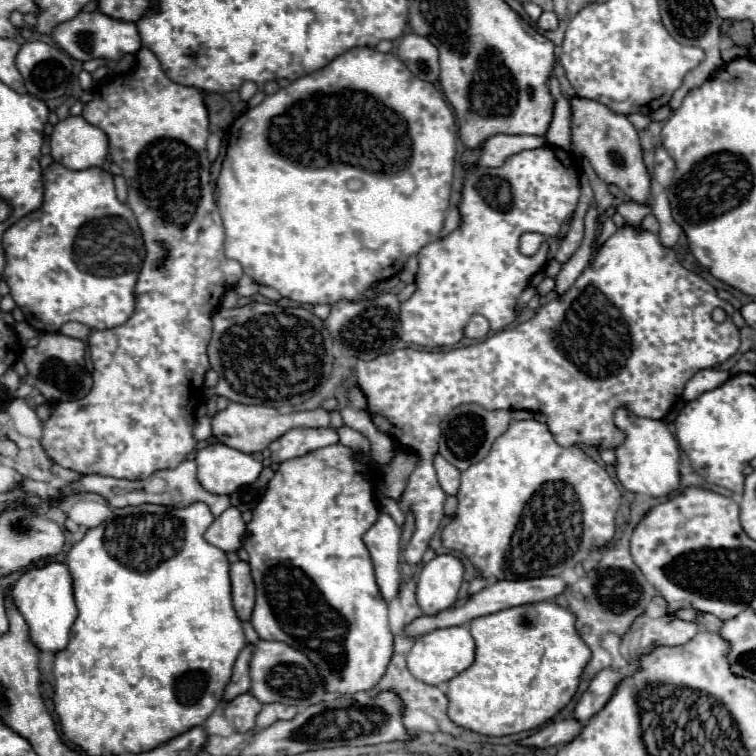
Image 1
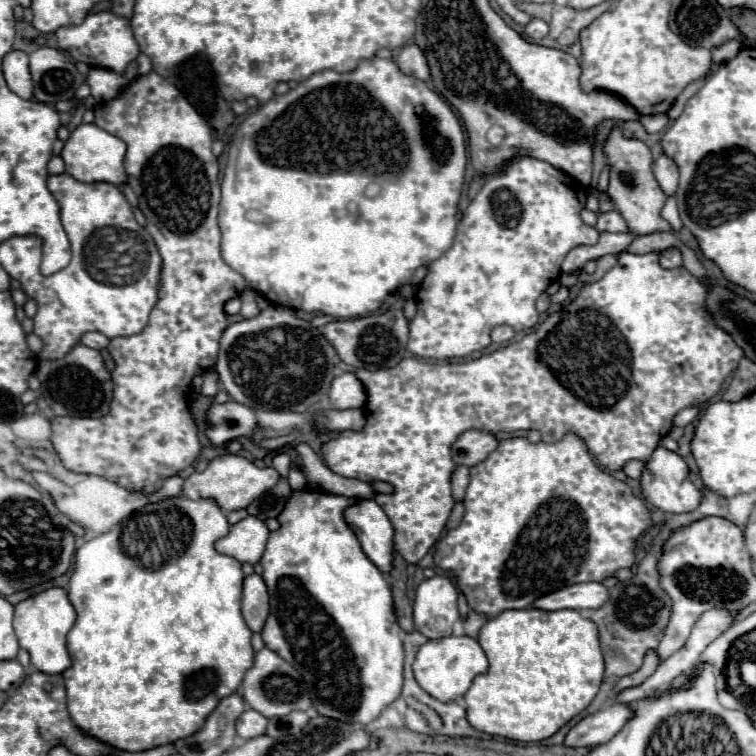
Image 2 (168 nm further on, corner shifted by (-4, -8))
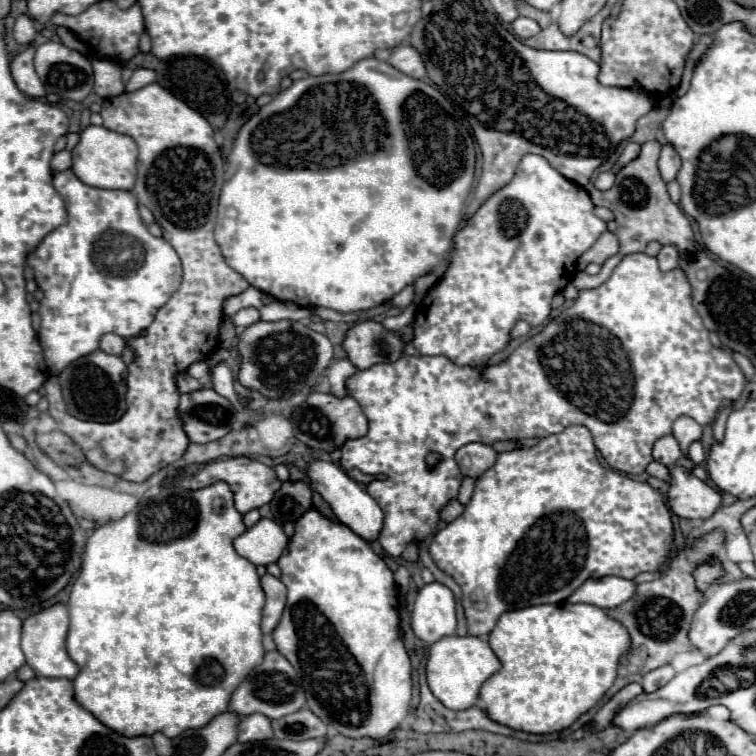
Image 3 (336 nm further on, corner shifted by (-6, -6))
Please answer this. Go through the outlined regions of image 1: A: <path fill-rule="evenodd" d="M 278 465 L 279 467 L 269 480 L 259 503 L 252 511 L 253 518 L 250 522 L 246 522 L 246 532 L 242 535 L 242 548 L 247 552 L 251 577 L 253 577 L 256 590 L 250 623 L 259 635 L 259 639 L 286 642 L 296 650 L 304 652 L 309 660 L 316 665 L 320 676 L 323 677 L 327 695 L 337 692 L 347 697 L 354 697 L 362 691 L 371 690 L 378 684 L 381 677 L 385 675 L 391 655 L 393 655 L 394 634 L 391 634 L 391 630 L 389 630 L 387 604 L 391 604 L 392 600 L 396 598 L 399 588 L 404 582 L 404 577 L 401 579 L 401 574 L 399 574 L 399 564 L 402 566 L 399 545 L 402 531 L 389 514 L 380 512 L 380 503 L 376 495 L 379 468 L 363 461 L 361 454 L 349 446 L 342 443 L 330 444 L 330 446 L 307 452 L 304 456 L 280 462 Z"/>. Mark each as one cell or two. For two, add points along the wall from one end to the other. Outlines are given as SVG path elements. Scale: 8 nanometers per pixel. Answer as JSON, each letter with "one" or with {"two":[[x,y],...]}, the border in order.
{"A":{"two":[[380,512],[376,520],[364,532],[362,541],[369,552],[376,586],[386,604]]}}

